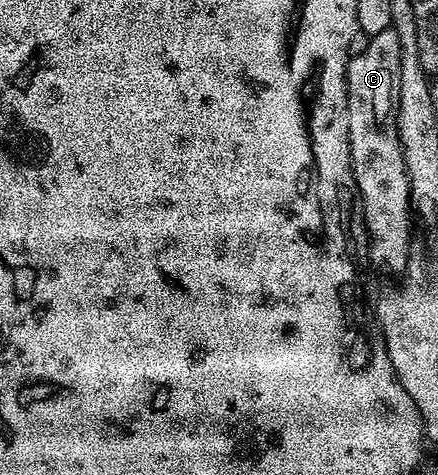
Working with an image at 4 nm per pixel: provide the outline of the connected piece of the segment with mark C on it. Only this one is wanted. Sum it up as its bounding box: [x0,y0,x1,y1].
[348,28,408,273]

